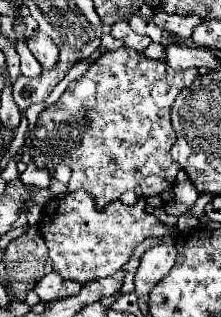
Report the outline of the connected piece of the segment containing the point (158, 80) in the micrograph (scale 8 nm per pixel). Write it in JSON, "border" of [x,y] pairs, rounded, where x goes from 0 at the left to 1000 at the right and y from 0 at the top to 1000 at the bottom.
{"border":[[[593,151],[484,164],[357,252],[321,259],[249,328],[213,334],[176,360],[149,410],[149,454],[167,467],[158,517],[312,517],[330,536],[330,562],[303,580],[312,606],[403,606],[439,637],[457,637],[457,650],[439,650],[448,662],[538,631],[538,618],[575,599],[602,599],[638,625],[774,599],[801,568],[810,517],[783,511],[765,486],[774,461],[792,454],[792,416],[774,404],[765,353],[801,297],[846,278],[891,240],[900,227],[882,215],[792,227],[783,215],[765,215],[765,202],[665,183],[647,164],[611,164]]]}

